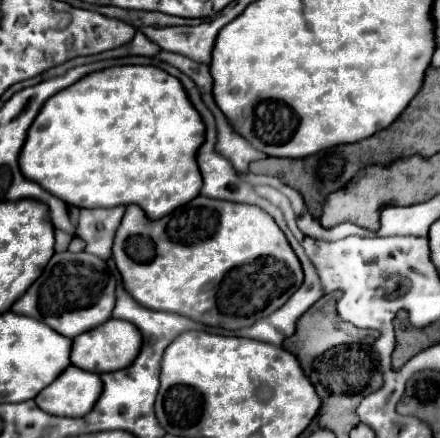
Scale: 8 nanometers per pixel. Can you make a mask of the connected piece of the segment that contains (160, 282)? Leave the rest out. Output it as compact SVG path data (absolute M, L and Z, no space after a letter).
M205 196L193 198L187 206L177 208L161 220L149 220L135 204L127 206L115 236L113 258L115 254L123 286L139 304L163 312L177 312L205 326L225 330L239 330L273 314L303 284L303 270L295 252L265 210Z

